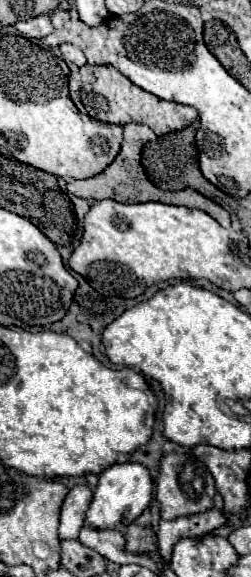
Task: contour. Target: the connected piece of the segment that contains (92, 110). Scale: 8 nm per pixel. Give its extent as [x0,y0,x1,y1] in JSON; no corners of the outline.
[69,65,199,137]

